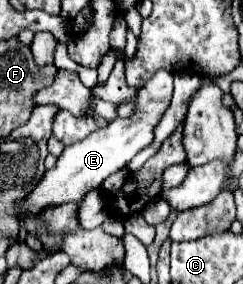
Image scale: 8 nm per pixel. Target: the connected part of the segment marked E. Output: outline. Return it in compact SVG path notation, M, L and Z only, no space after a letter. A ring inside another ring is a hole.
M158 70L140 90L138 98L134 100L138 110L132 118L116 118L106 128L94 130L88 138L66 146L60 158L56 160L56 166L52 170L46 170L42 180L36 184L36 188L20 202L18 206L18 222L20 230L19 243L25 242L27 230L24 228L24 218L40 214L46 208L68 204L68 202L80 202L90 190L100 188L100 184L114 172L118 172L122 166L126 166L142 148L146 148L154 140L154 126L166 112L172 100L172 74L166 70ZM50 194L50 196L48 196Z

